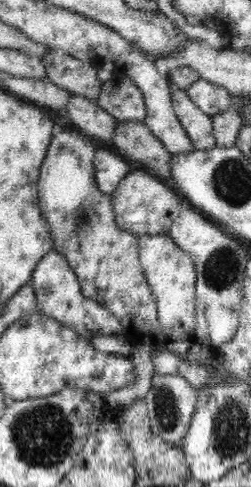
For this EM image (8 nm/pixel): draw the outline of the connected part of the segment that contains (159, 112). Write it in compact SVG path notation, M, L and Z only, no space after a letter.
M134 49L122 53L115 63L116 66L123 66L125 68L125 74L141 90L146 104L144 122L150 128L150 131L164 144L165 149L171 155L195 152L191 139L187 136L186 130L181 126L175 114L172 94L169 91L170 80L159 74L154 60L145 56L141 51Z

